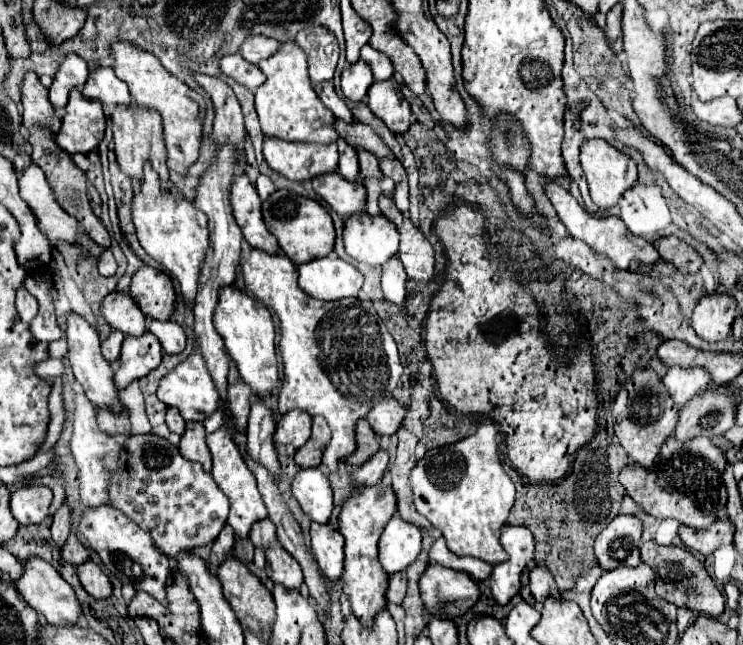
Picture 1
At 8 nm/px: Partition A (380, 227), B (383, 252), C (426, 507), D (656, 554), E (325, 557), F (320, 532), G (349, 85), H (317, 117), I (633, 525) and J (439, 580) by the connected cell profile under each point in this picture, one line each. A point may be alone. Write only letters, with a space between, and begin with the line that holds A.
A B
C
D
E F
G
H
I
J

